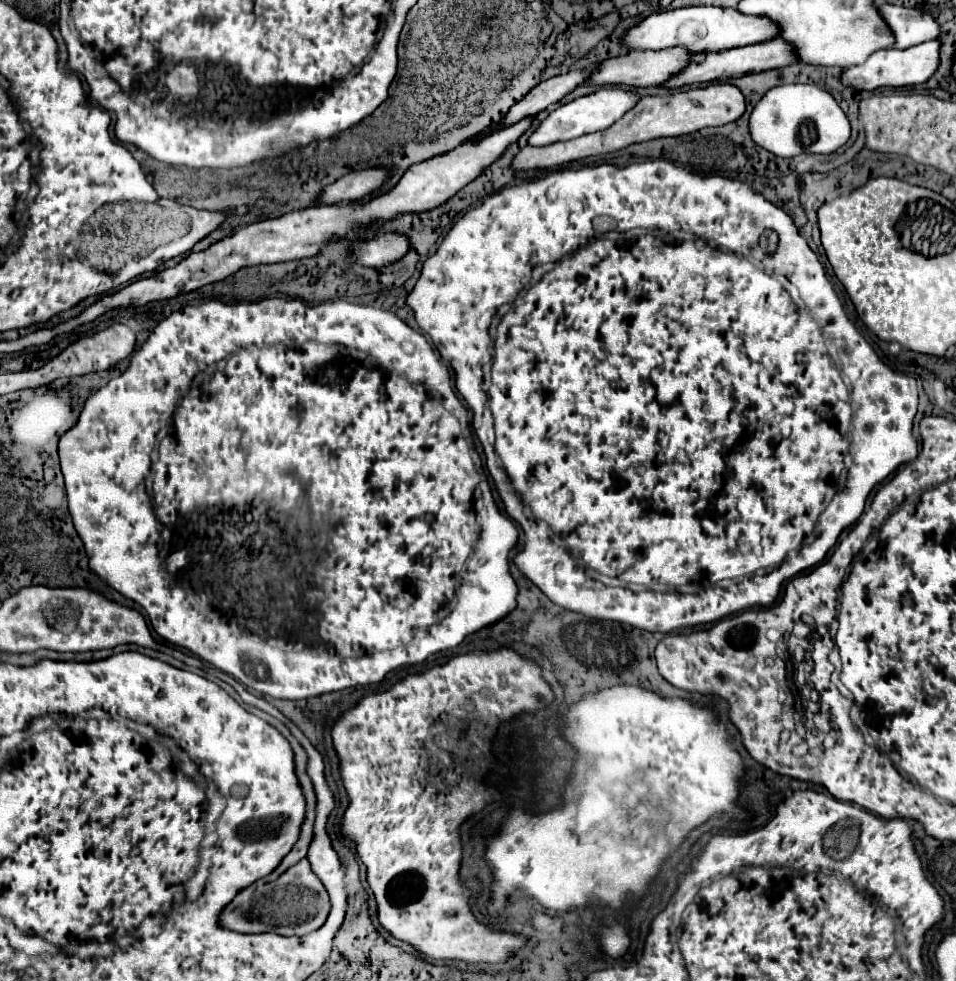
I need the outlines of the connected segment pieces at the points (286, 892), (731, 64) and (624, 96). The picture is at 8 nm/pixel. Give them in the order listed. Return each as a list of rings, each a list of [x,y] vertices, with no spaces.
[[[301,859],[297,865],[289,867],[277,881],[263,883],[257,881],[255,885],[243,889],[239,897],[221,913],[221,925],[239,931],[239,933],[277,933],[277,935],[307,935],[317,931],[329,917],[331,901],[325,885],[319,877],[311,871],[311,865]]]
[[[771,39],[765,43],[755,43],[755,45],[747,45],[747,47],[737,47],[737,49],[727,49],[727,51],[719,51],[719,53],[707,53],[701,61],[691,61],[687,67],[683,67],[679,73],[675,73],[675,77],[671,75],[665,83],[661,83],[661,87],[665,89],[677,89],[683,85],[693,85],[693,83],[713,83],[713,81],[721,81],[721,79],[733,79],[733,77],[743,77],[747,73],[759,73],[759,71],[767,71],[767,69],[777,69],[783,65],[789,65],[797,61],[793,55],[793,49],[783,43],[781,39]]]
[[[603,87],[591,95],[579,97],[575,101],[551,111],[541,121],[541,125],[531,133],[527,143],[533,147],[545,147],[545,145],[553,145],[559,141],[571,141],[571,139],[577,139],[577,137],[587,135],[587,133],[603,131],[603,129],[611,127],[617,119],[621,119],[623,113],[627,113],[637,101],[639,101],[639,95],[635,95],[635,93],[627,93],[627,91],[615,89],[615,87]]]

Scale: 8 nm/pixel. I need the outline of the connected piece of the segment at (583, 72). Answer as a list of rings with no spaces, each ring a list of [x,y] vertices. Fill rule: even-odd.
[[[579,69],[579,71],[569,71],[569,73],[563,73],[559,77],[553,77],[553,79],[547,79],[547,81],[541,81],[539,85],[535,85],[521,101],[517,101],[509,111],[507,115],[493,123],[491,127],[483,129],[481,133],[473,135],[471,141],[479,139],[481,135],[489,135],[489,133],[495,133],[499,129],[505,129],[509,125],[515,125],[519,123],[521,119],[525,117],[533,117],[537,115],[539,111],[543,111],[545,107],[549,107],[551,103],[557,103],[559,99],[563,99],[569,91],[573,91],[577,85],[581,85],[587,77],[589,69]]]

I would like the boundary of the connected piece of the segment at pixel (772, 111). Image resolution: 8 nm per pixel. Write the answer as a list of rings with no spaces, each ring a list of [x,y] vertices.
[[[781,85],[769,89],[753,107],[749,117],[751,139],[775,157],[795,157],[801,153],[831,155],[841,149],[851,135],[849,121],[835,99],[815,85]]]

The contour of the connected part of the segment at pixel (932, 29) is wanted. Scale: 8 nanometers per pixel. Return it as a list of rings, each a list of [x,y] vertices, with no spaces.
[[[881,5],[879,13],[895,35],[895,43],[893,43],[895,49],[907,49],[907,47],[937,39],[939,35],[939,23],[931,15],[919,9]]]

